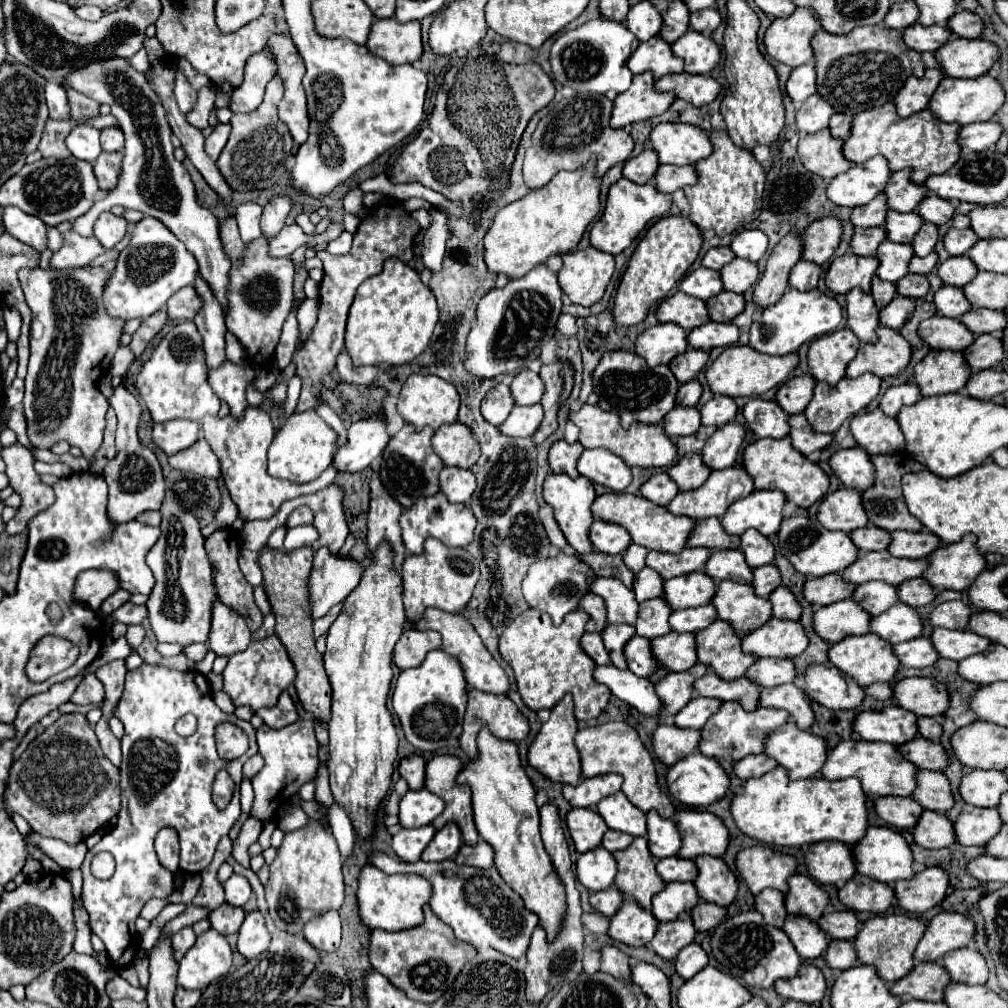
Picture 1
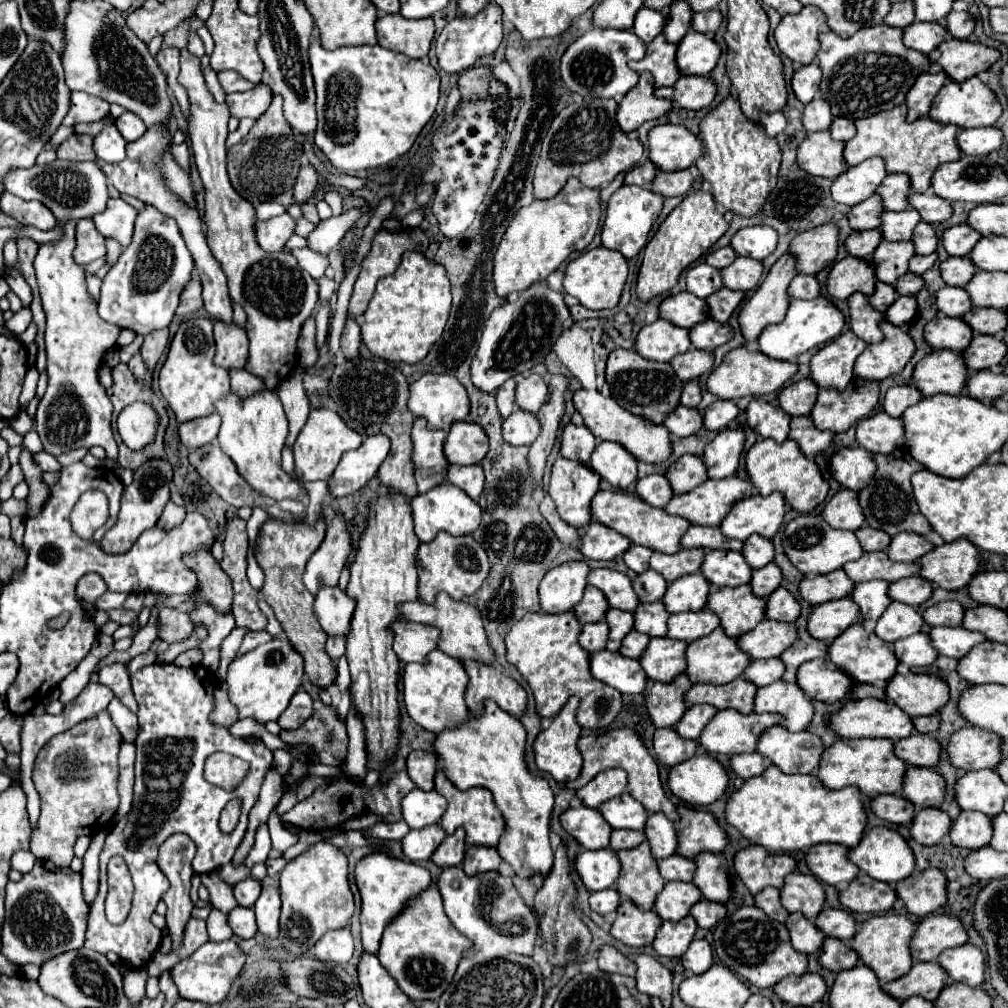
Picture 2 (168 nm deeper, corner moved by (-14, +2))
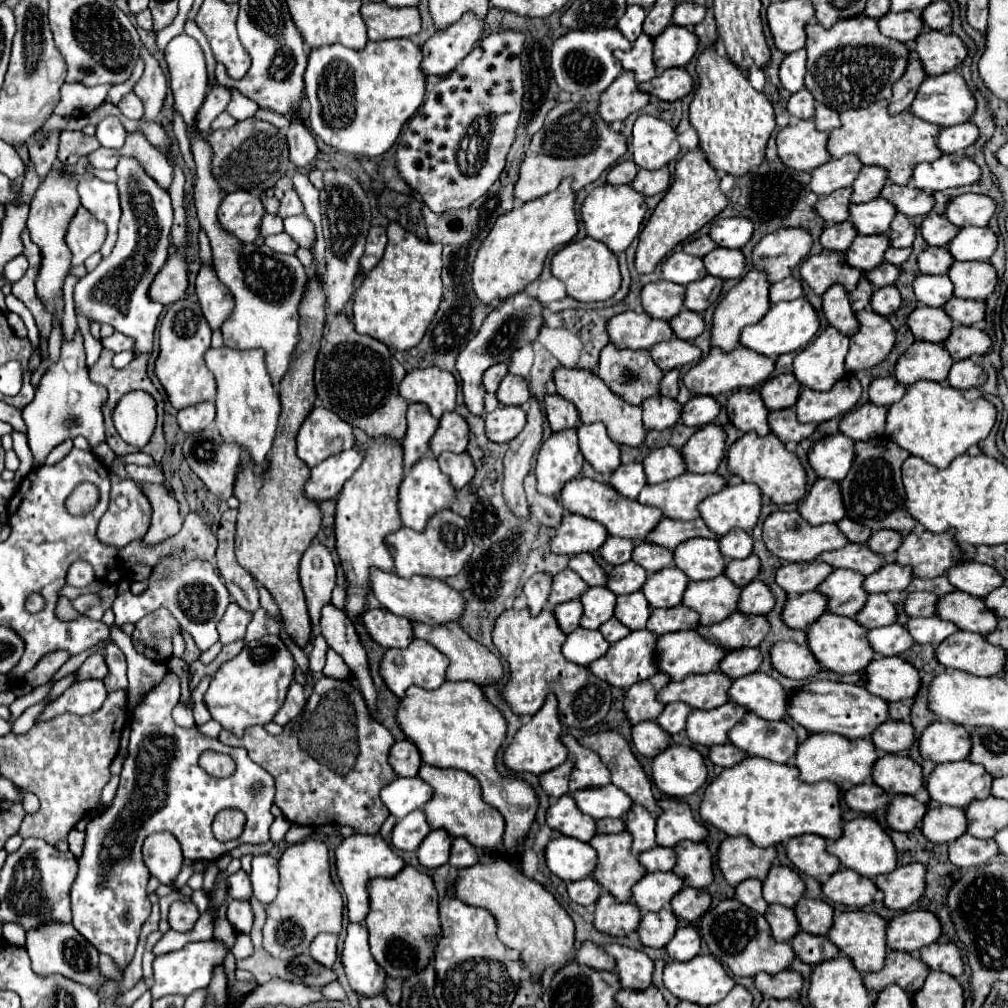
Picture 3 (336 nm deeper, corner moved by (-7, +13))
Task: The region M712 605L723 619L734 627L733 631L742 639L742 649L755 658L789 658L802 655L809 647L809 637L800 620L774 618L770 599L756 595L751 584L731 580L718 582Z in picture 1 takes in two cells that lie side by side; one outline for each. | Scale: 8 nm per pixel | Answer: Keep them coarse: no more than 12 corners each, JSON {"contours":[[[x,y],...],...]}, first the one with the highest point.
{"contours":[[[718,582],[712,605],[738,636],[773,616],[751,584]],[[774,618],[741,636],[755,658],[802,655],[809,637],[800,620]]]}

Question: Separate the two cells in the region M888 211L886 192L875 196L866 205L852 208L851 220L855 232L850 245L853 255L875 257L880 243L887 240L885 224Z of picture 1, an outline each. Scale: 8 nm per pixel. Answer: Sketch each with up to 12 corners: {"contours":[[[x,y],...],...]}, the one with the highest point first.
{"contours":[[[886,192],[852,208],[855,228],[885,227]],[[885,227],[855,228],[853,255],[875,257]]]}

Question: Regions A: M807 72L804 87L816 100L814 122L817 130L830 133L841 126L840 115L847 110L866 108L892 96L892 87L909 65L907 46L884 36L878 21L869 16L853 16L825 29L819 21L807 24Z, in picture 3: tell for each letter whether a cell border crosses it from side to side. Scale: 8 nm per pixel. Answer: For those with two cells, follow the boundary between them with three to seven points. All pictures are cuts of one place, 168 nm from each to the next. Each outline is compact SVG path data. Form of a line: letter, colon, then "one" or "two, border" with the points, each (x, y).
A: two, border (816, 103), (824, 103), (831, 109), (834, 109), (839, 115)

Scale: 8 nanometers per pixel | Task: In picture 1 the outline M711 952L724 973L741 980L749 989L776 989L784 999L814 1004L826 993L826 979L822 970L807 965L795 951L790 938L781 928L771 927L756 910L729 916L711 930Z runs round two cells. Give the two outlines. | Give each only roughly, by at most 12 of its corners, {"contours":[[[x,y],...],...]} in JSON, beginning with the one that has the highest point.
{"contours":[[[756,910],[711,930],[724,973],[771,989],[804,963]],[[803,963],[776,980],[784,999],[814,1004],[825,996],[822,970]]]}

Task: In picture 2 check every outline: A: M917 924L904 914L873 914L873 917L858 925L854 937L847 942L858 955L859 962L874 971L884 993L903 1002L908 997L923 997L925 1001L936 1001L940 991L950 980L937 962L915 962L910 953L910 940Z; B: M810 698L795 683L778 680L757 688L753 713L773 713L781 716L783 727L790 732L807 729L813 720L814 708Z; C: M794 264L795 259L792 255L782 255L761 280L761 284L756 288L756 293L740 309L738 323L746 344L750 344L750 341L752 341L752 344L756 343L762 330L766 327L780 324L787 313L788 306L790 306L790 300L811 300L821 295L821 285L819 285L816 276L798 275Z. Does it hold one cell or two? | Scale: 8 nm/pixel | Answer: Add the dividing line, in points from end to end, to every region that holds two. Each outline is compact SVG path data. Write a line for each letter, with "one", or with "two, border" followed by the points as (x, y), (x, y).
A: two, border (914, 961), (904, 974), (881, 984)
B: one
C: two, border (796, 273), (786, 289), (787, 295), (791, 299)

